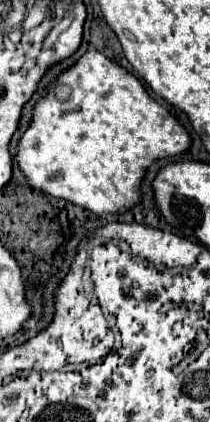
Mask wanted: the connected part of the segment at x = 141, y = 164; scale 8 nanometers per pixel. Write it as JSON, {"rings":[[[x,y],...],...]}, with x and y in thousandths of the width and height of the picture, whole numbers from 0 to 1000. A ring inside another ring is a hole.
{"rings":[[[429,118],[276,185],[257,232],[219,227],[171,246],[152,294],[95,327],[76,374],[152,445],[495,512],[581,507],[667,483],[667,431],[705,393],[762,374],[876,365],[905,346],[914,327],[886,303],[705,227],[676,194],[638,175],[514,142],[495,128]]]}

